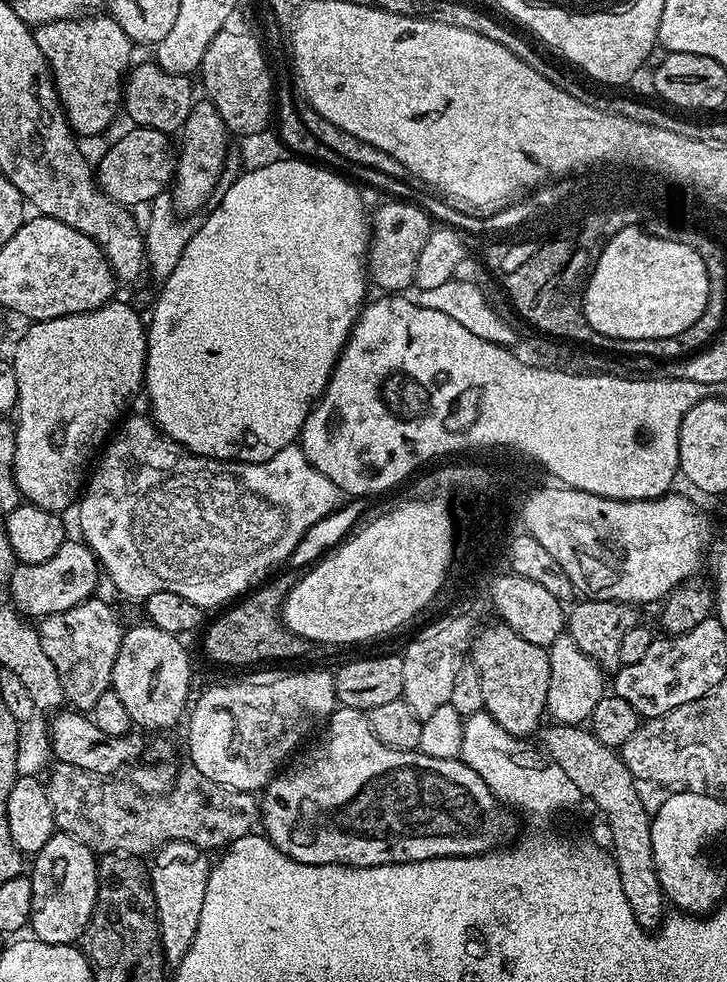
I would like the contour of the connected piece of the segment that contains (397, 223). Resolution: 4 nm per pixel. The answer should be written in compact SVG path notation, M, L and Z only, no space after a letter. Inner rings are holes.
M399 198L389 199L380 209L370 216L372 239L368 246L366 257L366 272L371 283L376 284L388 294L404 294L416 282L416 267L418 254L422 254L422 246L430 238L434 221L419 203L405 202ZM376 283L376 284L375 284Z

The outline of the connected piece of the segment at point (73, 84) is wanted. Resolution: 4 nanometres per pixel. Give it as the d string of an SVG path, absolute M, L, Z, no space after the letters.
M85 14L70 20L37 24L34 35L38 50L42 50L45 62L52 69L56 92L60 95L60 103L64 105L73 133L83 138L106 131L116 111L121 111L122 85L133 63L134 45L126 30L118 26L113 16Z

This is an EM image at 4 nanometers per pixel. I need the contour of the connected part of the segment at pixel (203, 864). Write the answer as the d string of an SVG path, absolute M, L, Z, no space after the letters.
M172 840L168 844L157 848L151 857L152 868L150 864L150 883L154 902L156 903L156 921L160 927L160 945L164 951L165 965L175 966L186 958L190 946L194 942L194 934L198 934L198 918L202 914L202 901L206 899L206 882L212 873L212 864L208 860L209 853L203 848L194 846L190 842L181 840Z

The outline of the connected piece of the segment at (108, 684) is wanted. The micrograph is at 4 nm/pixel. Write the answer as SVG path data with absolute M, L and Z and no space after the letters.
M84 600L70 610L50 614L39 621L42 650L58 670L65 701L75 711L91 713L94 702L112 687L114 658L118 658L122 627L116 612L104 600Z

